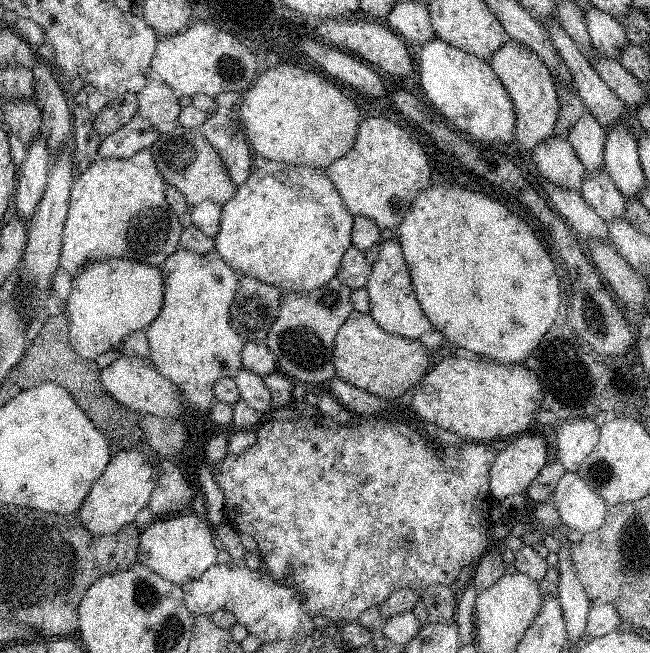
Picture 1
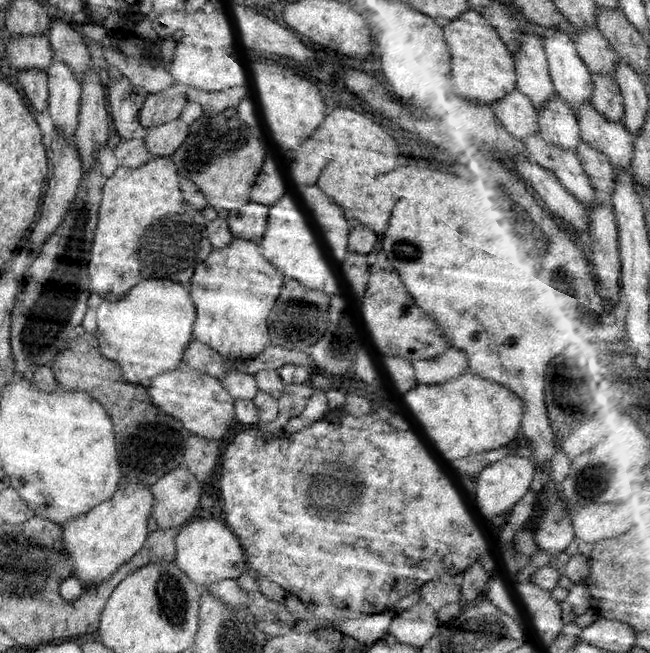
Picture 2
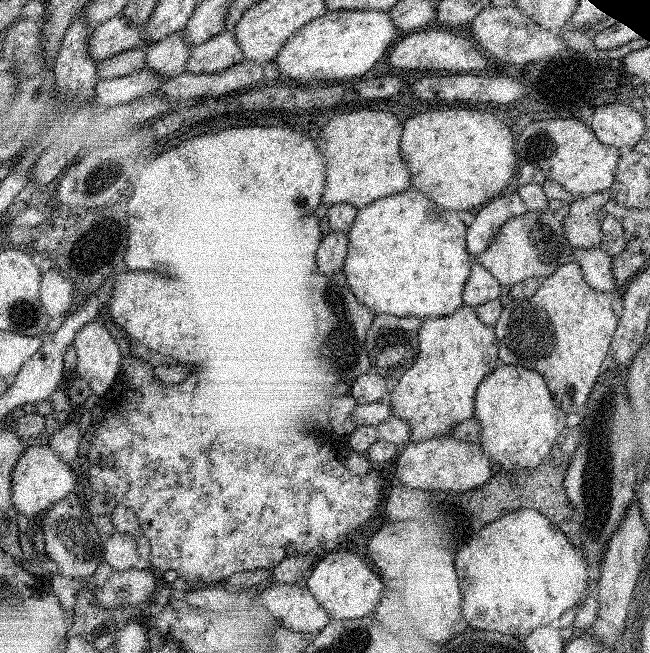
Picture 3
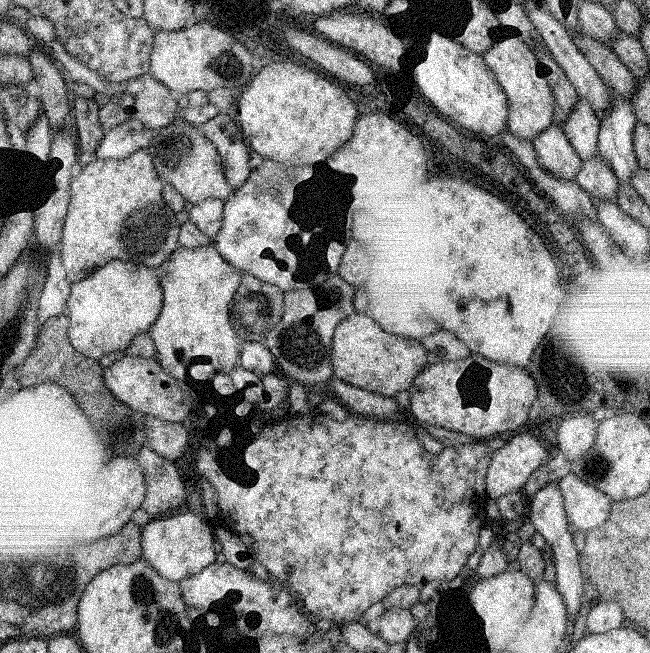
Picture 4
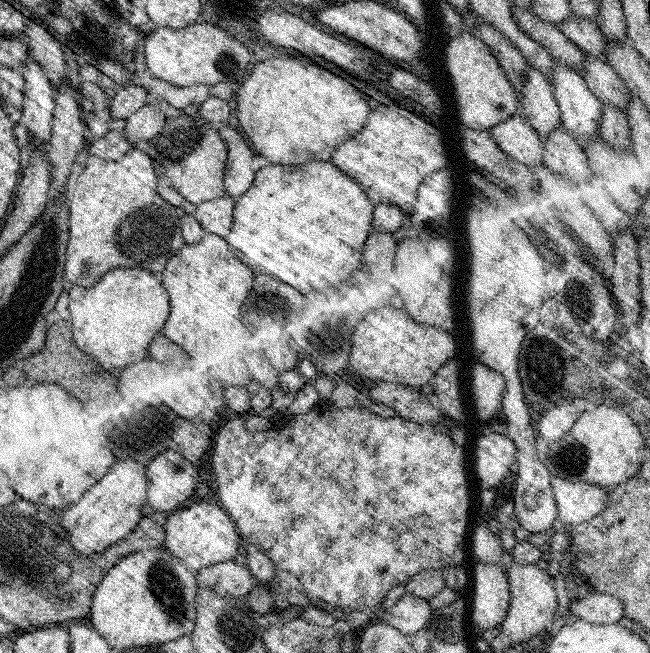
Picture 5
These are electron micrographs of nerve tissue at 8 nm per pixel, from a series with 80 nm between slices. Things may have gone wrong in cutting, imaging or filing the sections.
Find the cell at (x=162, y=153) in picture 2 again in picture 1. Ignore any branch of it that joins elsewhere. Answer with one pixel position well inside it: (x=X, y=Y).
(x=157, y=101)

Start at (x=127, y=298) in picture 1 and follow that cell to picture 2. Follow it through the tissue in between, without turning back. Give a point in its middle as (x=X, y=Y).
(x=146, y=332)

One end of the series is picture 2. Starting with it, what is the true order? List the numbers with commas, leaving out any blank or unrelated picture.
2, 5, 3, 4, 1

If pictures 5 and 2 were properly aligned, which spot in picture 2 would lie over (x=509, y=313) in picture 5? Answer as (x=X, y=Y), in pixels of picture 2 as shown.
(x=537, y=336)

